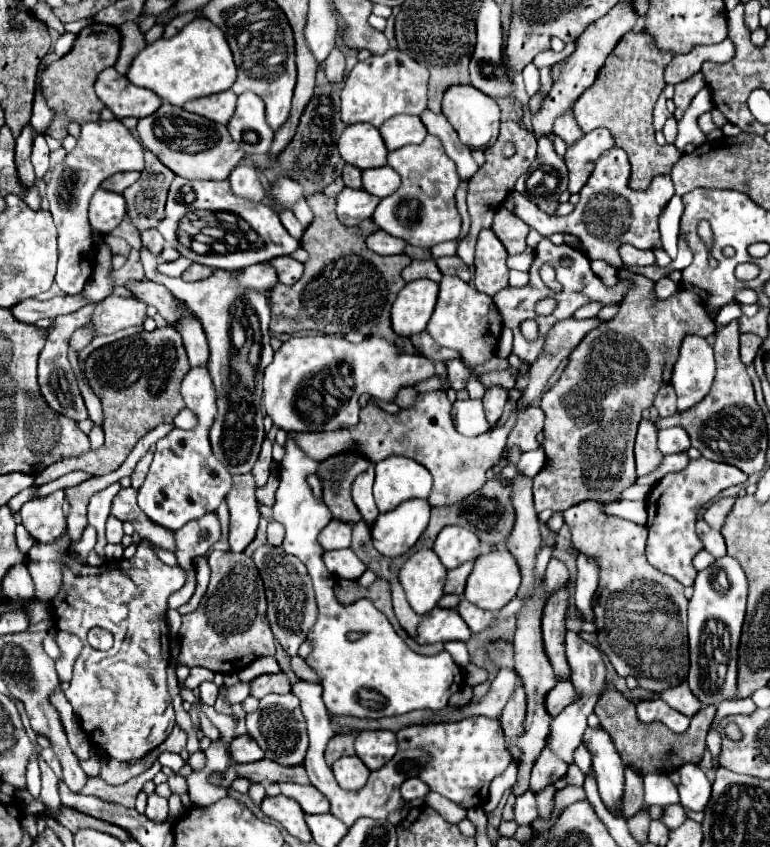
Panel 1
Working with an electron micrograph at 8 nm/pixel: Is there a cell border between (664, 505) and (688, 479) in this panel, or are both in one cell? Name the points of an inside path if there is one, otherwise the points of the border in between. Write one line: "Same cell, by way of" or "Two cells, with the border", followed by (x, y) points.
Same cell, by way of (677, 498)

